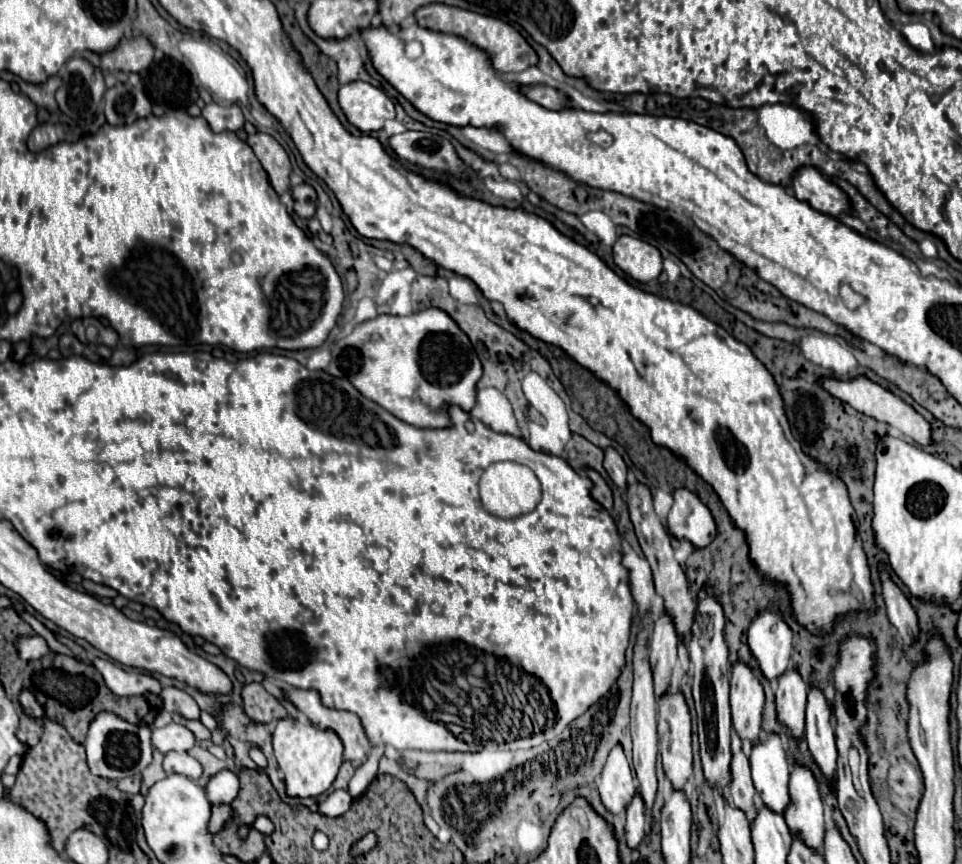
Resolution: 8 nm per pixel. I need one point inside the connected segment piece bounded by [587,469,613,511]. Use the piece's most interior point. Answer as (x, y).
(601, 493)

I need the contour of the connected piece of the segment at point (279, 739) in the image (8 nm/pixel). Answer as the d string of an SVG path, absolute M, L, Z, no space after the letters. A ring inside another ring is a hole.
M295 719L277 721L273 733L273 749L279 769L285 775L285 787L289 797L317 797L325 793L335 781L343 763L343 745L333 731L321 731L315 725L305 725Z

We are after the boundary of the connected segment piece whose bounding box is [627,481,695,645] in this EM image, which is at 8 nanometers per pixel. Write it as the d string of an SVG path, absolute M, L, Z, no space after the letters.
M635 481L627 485L627 507L629 507L629 515L639 539L639 545L651 565L653 571L653 579L655 579L655 593L659 597L663 597L663 607L665 613L669 613L669 617L673 617L673 625L677 625L677 637L683 645L689 643L689 633L693 627L693 601L689 595L689 587L687 587L687 579L685 573L681 569L681 565L677 563L677 559L673 557L673 547L671 547L671 539L665 531L665 527L661 525L655 509L653 509L653 495L649 491L647 485Z

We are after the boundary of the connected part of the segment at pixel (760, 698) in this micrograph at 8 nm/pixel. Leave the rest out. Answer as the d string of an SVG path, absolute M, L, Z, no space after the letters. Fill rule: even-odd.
M735 663L731 669L731 713L733 729L751 745L759 739L763 721L765 695L761 683L753 677L745 663Z

